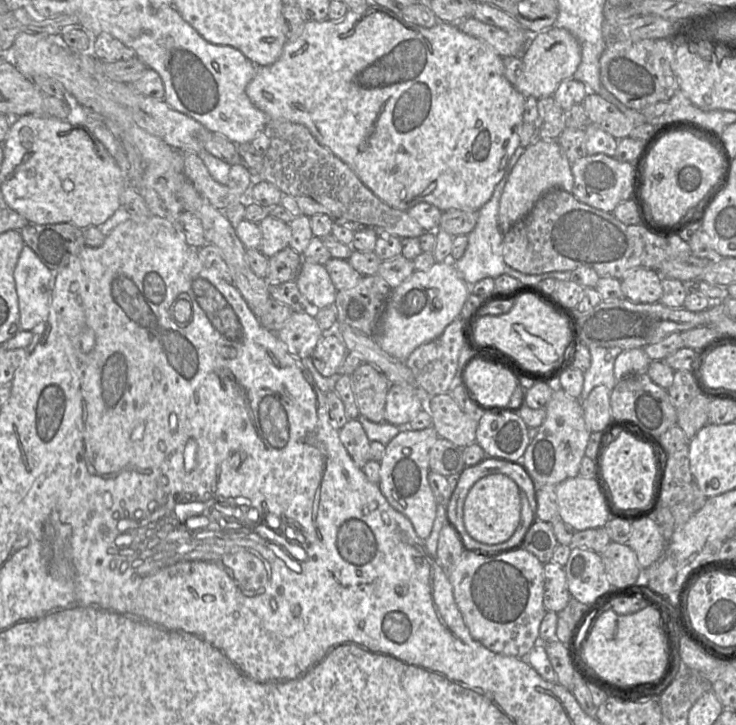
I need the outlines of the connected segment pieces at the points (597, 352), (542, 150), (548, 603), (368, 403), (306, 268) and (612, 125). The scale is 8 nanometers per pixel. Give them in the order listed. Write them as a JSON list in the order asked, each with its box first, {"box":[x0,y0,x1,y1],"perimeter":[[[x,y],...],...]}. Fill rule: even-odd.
[{"box":[579,347,623,404],"perimeter":[[[587,347],[591,355],[591,364],[588,370],[584,372],[584,385],[579,398],[581,404],[588,397],[592,389],[598,385],[604,385],[610,391],[613,390],[617,383],[614,363],[617,356],[623,351],[620,347]]]},{"box":[499,138,574,235],"perimeter":[[[538,138],[526,147],[524,153],[513,167],[500,198],[499,229],[503,235],[518,221],[523,219],[531,211],[539,198],[547,191],[551,189],[572,191],[574,177],[571,165],[562,152],[557,139],[544,140]]]},{"box":[543,561,571,612],"perimeter":[[[550,561],[544,564],[543,604],[547,611],[560,612],[568,604],[571,595],[568,590],[564,566]]]},{"box":[351,363,390,423],"perimeter":[[[362,363],[351,375],[360,415],[374,423],[385,422],[386,397],[390,382],[374,366]]]},{"box":[296,260,337,311],"perimeter":[[[303,260],[296,284],[309,302],[311,311],[335,304],[337,290],[324,265]]]},{"box":[582,93,635,139],"perimeter":[[[588,93],[582,104],[590,123],[603,129],[616,139],[629,137],[635,127],[623,112],[597,93]]]}]

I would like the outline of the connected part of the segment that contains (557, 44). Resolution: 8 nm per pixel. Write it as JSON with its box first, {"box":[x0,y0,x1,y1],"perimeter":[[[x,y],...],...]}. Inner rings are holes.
{"box":[515,27,581,99],"perimeter":[[[551,27],[531,35],[527,48],[521,54],[523,73],[515,88],[525,97],[533,96],[541,99],[552,96],[563,80],[573,78],[581,62],[581,56],[578,40],[564,28]]]}

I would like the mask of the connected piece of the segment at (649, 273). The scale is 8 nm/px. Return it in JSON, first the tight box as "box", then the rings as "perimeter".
{"box":[619,267,663,303],"perimeter":[[[642,267],[619,280],[625,298],[634,303],[656,303],[663,294],[662,278],[658,271]]]}

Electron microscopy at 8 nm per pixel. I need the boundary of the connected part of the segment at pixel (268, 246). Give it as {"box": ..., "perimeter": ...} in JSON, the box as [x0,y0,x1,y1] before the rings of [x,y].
{"box":[258,215,292,258],"perimeter":[[[267,215],[258,225],[262,232],[259,251],[267,258],[271,258],[281,250],[289,247],[292,231],[288,224]]]}

